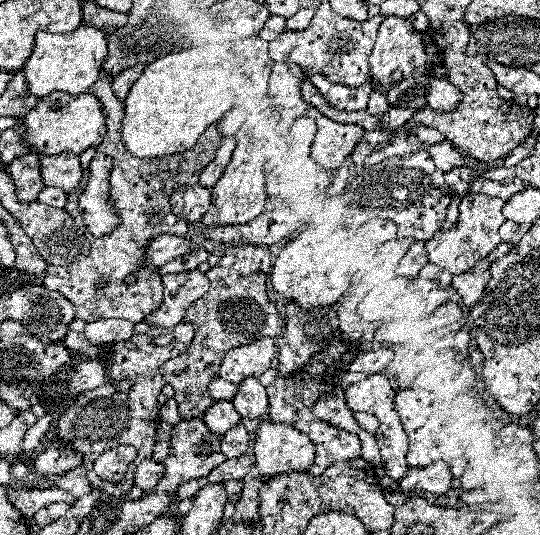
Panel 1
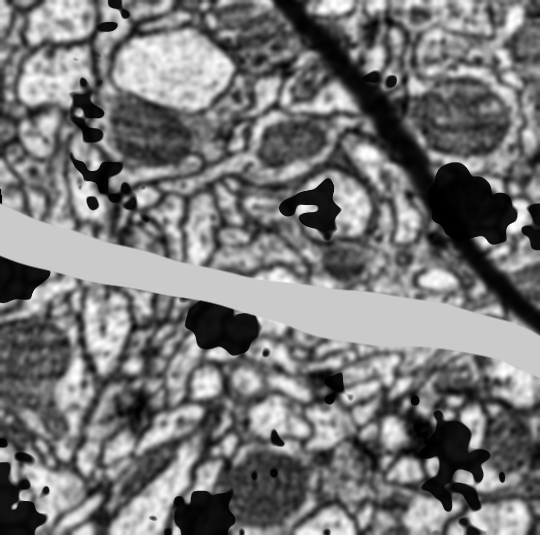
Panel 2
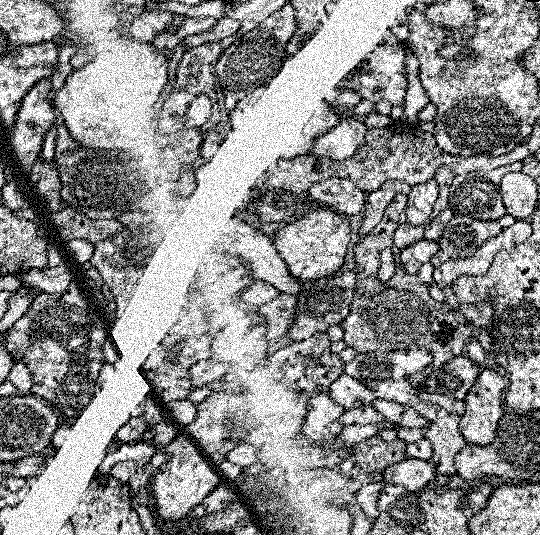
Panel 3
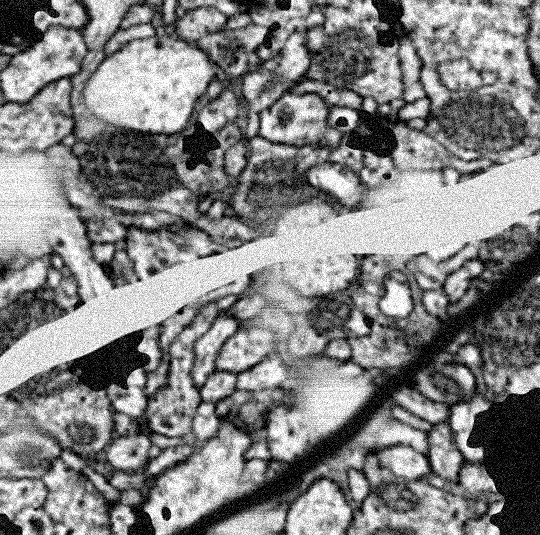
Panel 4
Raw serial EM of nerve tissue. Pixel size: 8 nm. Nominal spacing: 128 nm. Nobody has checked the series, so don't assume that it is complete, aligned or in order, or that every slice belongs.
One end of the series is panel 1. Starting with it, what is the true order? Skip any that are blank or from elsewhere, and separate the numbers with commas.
1, 2, 4, 3

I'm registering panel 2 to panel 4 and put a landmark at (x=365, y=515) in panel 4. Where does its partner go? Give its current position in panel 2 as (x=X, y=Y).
(x=367, y=530)

